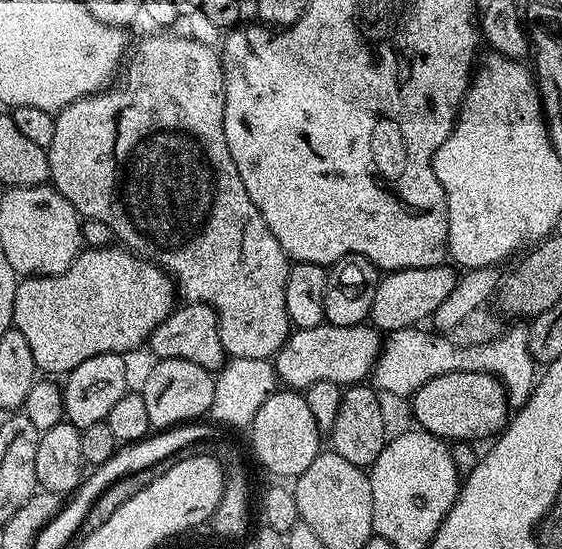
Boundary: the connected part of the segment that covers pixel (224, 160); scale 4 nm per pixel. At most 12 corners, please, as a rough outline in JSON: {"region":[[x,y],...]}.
{"region":[[152,32],[55,115],[51,185],[275,359],[290,259],[213,47]]}

